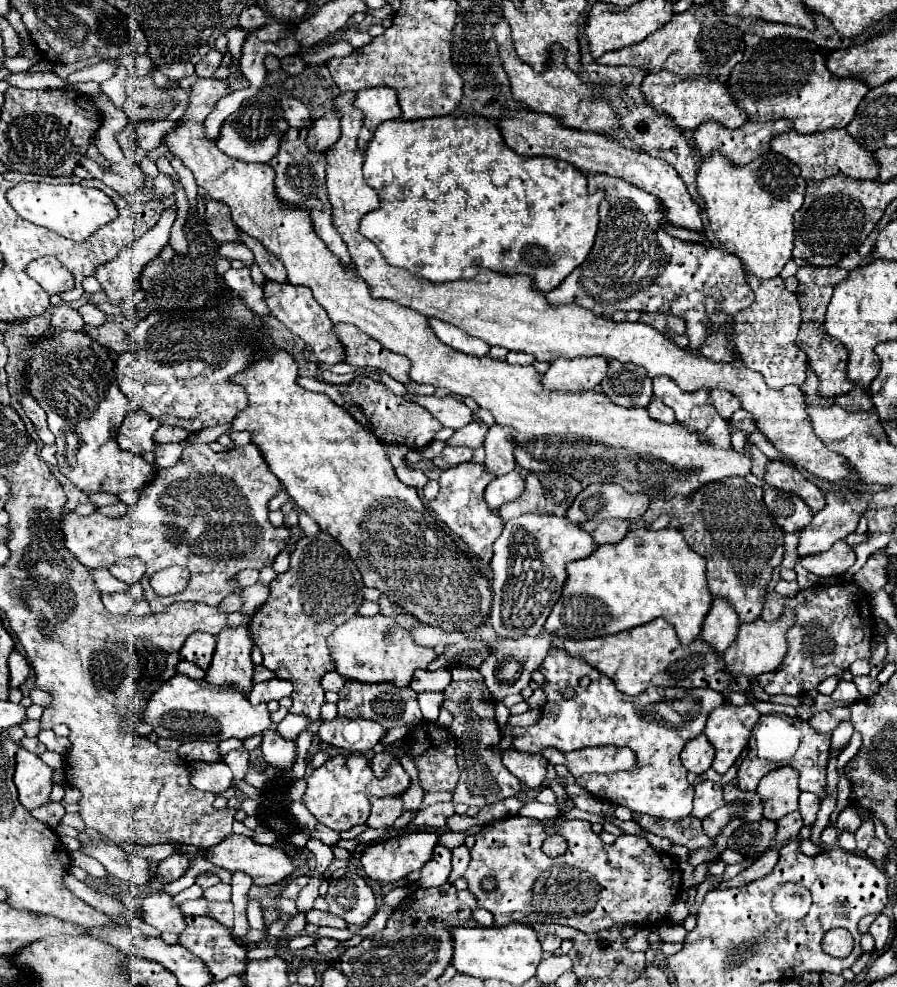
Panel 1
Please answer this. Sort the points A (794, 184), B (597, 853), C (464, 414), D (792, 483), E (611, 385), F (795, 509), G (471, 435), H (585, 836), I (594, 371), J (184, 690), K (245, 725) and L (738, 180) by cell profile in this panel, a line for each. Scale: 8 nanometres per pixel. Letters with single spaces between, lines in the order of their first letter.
A L
B H
C
D
E
F
G
I
J K

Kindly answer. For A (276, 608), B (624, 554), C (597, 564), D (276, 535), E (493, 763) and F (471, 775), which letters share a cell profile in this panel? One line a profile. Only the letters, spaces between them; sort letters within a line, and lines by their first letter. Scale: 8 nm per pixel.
A
B C
D
E F

